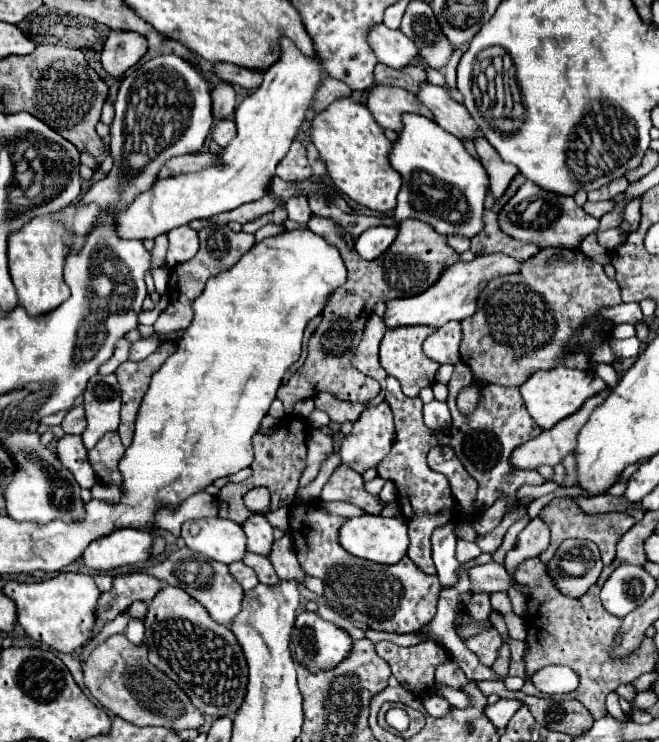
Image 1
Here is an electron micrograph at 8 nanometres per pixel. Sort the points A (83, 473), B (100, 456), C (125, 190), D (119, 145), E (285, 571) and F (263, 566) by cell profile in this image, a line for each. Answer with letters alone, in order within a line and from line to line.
A
B
C D
E
F

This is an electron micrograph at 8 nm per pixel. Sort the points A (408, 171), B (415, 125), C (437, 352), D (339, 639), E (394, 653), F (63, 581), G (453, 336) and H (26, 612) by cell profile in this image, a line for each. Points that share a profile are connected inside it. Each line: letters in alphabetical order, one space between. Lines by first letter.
A B
C G
D
E
F H

